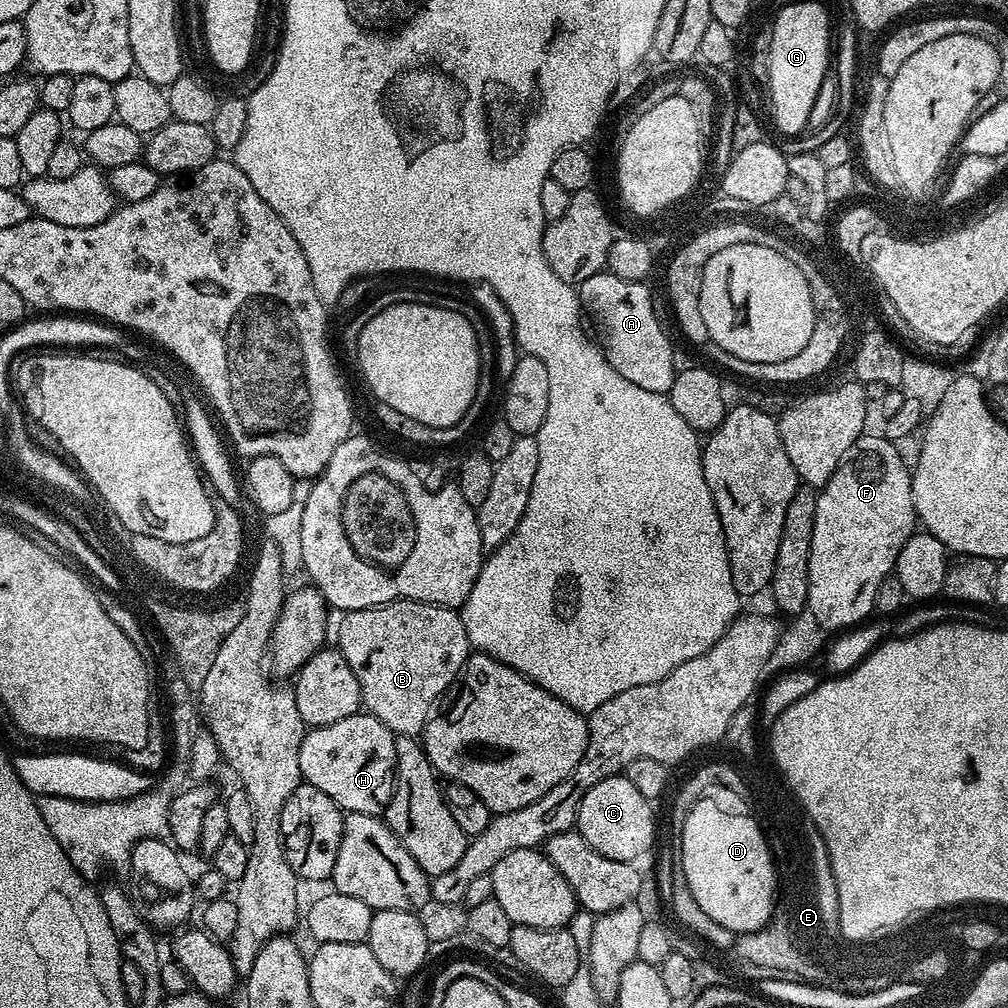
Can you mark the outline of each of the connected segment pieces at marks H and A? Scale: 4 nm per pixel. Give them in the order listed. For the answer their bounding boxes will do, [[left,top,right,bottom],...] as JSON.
[[298,714,396,816],[578,270,677,394]]

